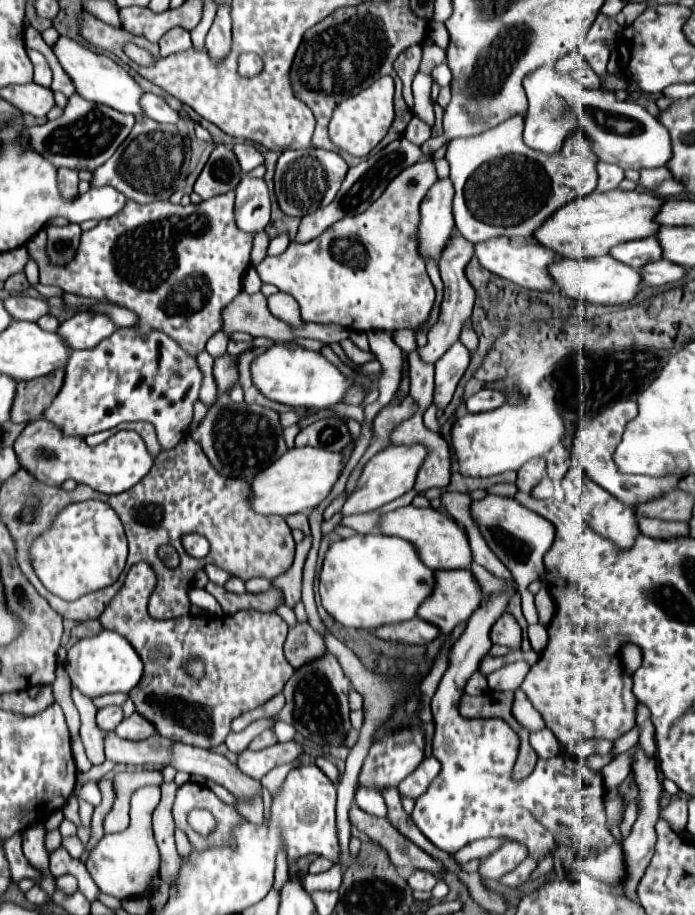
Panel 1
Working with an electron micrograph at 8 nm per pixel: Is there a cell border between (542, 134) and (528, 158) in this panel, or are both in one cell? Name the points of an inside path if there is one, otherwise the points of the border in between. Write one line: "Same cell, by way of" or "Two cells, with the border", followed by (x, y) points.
Two cells, with the border (524, 115), (522, 137), (529, 148), (534, 148), (542, 153), (554, 154), (560, 150), (565, 138), (573, 135)

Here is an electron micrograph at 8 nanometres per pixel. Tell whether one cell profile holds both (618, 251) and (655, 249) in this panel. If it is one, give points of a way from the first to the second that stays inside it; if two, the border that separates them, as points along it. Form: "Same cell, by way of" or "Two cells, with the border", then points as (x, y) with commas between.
Same cell, by way of (636, 245)

